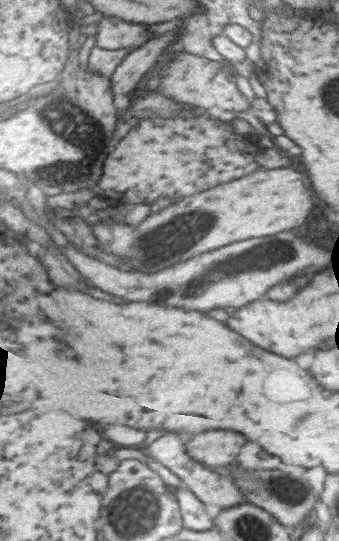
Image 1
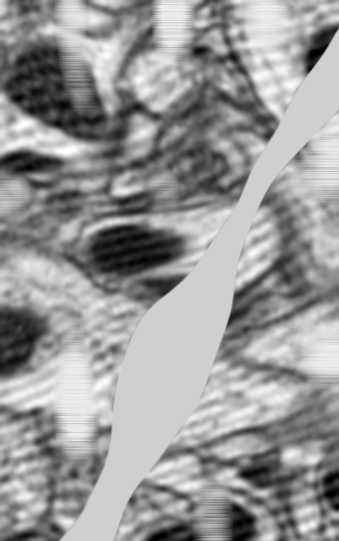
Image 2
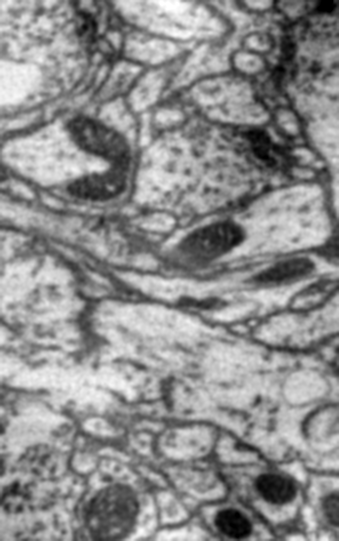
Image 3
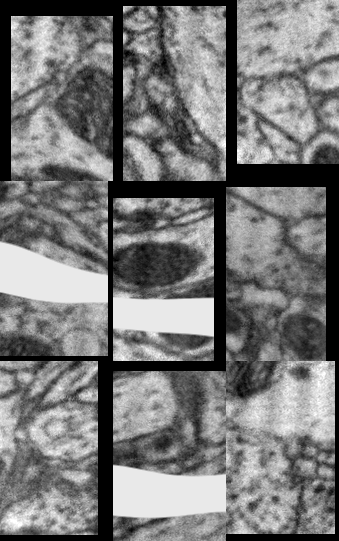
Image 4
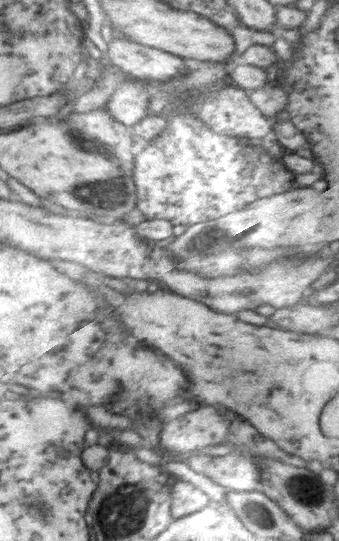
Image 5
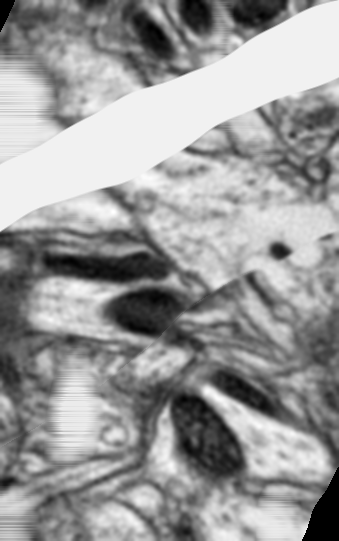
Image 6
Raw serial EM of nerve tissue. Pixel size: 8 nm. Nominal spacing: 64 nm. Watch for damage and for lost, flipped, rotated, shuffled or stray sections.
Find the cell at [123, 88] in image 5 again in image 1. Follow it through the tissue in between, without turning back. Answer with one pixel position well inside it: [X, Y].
[129, 72]

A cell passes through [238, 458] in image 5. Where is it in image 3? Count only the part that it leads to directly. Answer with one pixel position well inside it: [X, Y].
[206, 486]

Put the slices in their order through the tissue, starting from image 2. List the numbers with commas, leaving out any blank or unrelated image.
2, 4, 6, 1, 3, 5

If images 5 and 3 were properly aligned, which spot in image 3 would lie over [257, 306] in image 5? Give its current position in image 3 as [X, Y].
[248, 316]

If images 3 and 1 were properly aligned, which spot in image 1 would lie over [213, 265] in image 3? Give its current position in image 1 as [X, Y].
[192, 251]

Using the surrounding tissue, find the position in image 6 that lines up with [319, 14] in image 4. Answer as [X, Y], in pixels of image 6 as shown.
[189, 192]

